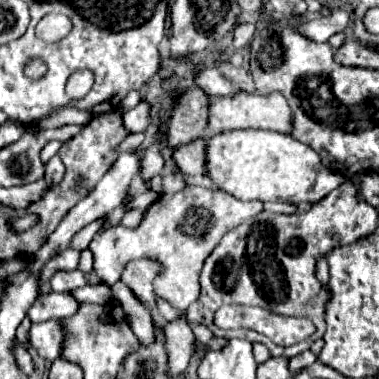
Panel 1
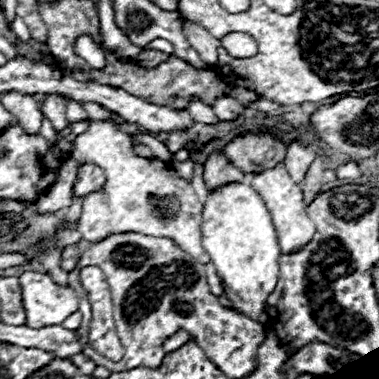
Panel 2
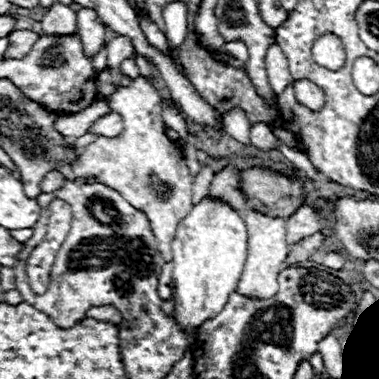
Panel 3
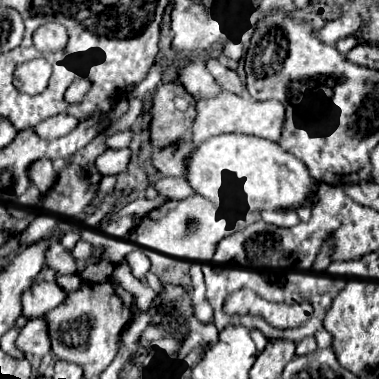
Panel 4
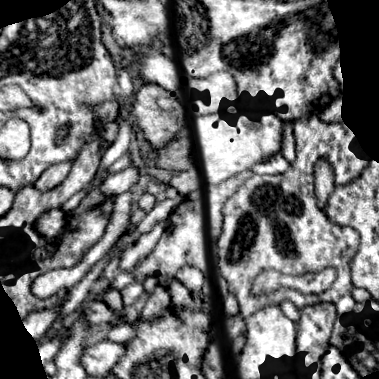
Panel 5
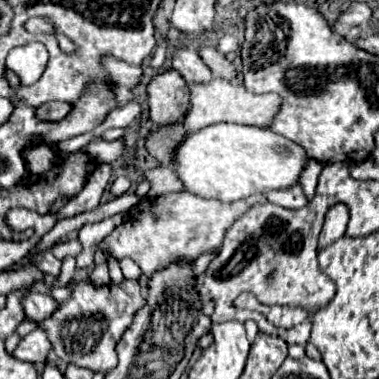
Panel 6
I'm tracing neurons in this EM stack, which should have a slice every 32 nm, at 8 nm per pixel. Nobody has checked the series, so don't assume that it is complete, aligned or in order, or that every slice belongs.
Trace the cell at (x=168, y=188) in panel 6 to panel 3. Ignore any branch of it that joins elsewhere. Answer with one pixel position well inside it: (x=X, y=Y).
(x=201, y=182)

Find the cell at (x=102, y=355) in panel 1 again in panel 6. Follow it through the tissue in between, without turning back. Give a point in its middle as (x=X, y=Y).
(x=83, y=332)

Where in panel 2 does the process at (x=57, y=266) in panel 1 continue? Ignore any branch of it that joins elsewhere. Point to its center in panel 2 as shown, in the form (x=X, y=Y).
(x=74, y=113)

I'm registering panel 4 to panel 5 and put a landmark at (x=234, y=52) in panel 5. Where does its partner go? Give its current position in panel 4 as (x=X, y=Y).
(x=296, y=89)

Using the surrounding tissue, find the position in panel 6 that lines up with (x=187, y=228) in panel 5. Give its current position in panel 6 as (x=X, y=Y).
(x=142, y=230)

